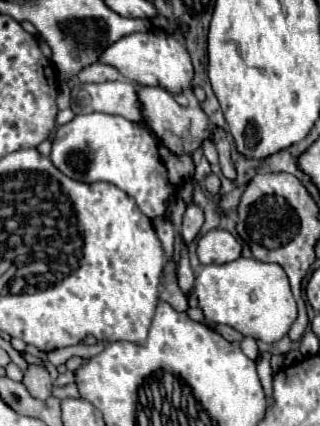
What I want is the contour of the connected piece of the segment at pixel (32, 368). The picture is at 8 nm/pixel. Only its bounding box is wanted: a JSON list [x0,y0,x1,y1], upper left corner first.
[23,364,53,400]

